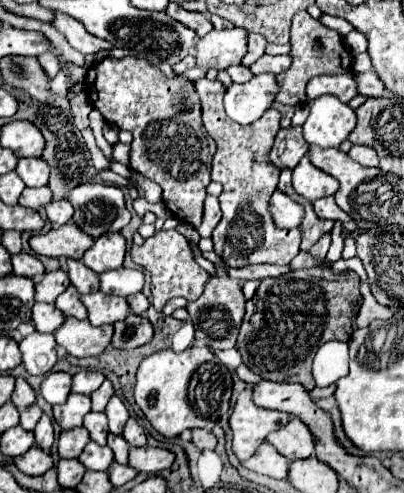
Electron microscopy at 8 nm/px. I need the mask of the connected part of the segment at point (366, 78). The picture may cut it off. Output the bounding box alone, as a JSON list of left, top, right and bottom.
[353,72,387,98]

